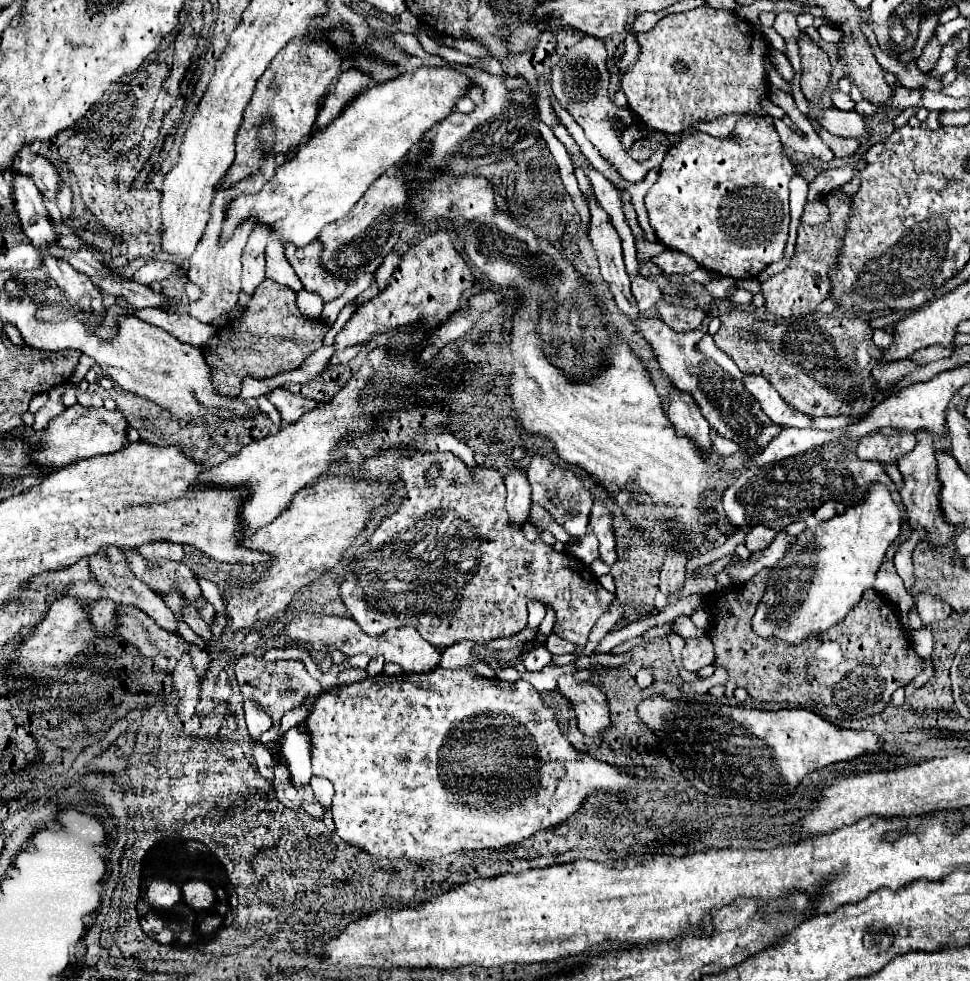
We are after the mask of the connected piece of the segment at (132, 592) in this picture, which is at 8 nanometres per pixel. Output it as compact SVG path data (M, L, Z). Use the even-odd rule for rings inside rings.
M105 547L105 549L101 549L99 553L95 553L95 555L89 559L89 567L91 567L91 571L97 575L99 583L103 583L105 595L107 595L109 599L113 599L115 603L121 603L121 605L133 605L133 607L145 611L159 627L167 629L167 631L173 633L173 635L177 633L177 619L175 619L173 611L165 605L165 601L163 601L157 593L153 593L141 579L135 577L135 573L131 571L131 567L129 567L129 563L127 563L125 551L121 551L121 549L117 549L117 547Z

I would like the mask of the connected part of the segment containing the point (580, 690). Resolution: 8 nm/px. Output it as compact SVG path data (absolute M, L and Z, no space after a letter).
M573 675L559 677L557 689L575 705L579 731L589 739L603 739L603 733L611 725L611 711L605 695L589 683L575 681Z

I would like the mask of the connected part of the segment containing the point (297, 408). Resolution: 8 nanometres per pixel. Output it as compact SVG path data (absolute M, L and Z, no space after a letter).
M283 387L271 391L267 397L277 407L277 411L281 413L281 419L285 423L297 421L301 417L301 411L307 411L309 407L317 407L319 405L317 401L305 399L305 397L299 397L299 395L293 395L287 389L283 389Z

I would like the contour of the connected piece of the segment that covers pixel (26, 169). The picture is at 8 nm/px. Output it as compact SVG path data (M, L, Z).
M23 147L19 151L19 159L17 159L17 169L31 177L33 183L37 183L37 189L43 193L45 199L49 201L57 201L57 193L59 193L59 173L57 169L45 159L33 153L31 147Z

